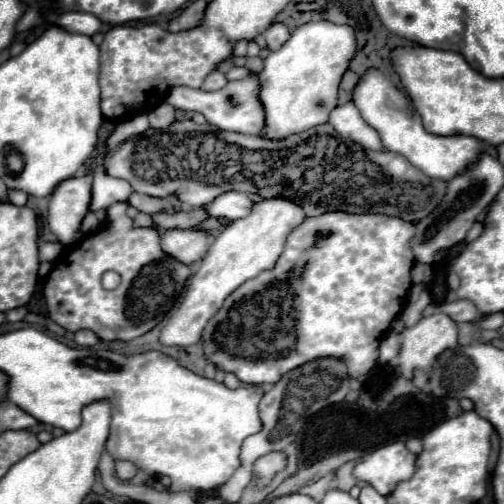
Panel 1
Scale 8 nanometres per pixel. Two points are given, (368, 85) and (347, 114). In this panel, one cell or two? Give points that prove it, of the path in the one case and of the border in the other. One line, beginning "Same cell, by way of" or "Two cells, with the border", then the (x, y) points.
Two cells, with the border (351, 101), (361, 113), (363, 120), (379, 133), (384, 149)

